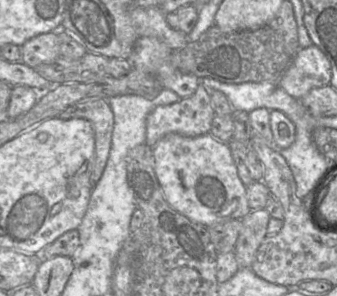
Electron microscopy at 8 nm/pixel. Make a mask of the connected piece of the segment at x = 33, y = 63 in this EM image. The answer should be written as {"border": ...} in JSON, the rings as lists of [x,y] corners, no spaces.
{"border":[[[43,33],[27,40],[21,45],[21,54],[21,60],[32,68],[55,61],[60,57],[57,33]]]}

